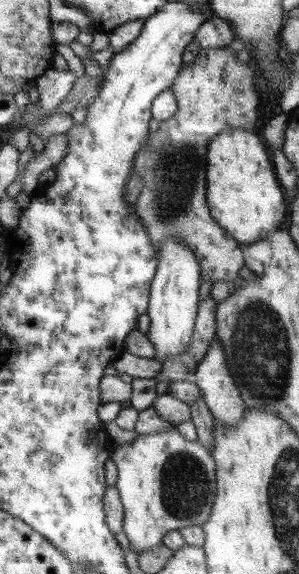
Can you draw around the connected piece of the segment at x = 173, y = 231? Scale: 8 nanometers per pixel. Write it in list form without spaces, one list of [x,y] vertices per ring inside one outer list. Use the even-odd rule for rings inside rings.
[[[228,46],[203,49],[192,62],[182,65],[170,89],[176,100],[175,114],[158,121],[157,130],[147,134],[143,148],[133,158],[131,172],[143,182],[133,212],[146,226],[156,259],[160,243],[173,237],[194,252],[201,281],[233,281],[239,276],[243,256],[240,245],[211,219],[206,206],[207,143],[223,130],[255,129],[259,102],[255,72],[237,62]]]

